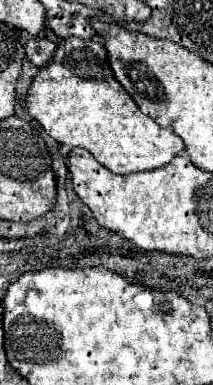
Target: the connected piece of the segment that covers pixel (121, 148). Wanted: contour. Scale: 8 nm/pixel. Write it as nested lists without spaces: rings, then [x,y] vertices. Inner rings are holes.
[[[70,36],[62,40],[54,52],[52,64],[46,68],[40,68],[40,72],[34,76],[32,86],[28,90],[26,104],[28,104],[30,116],[42,124],[48,136],[72,148],[74,146],[86,148],[102,166],[106,166],[114,174],[132,174],[132,172],[162,168],[172,158],[184,152],[182,138],[178,138],[170,130],[158,126],[154,120],[144,116],[140,108],[136,106],[136,102],[130,98],[130,94],[114,78],[108,58],[106,58],[106,48],[102,44],[102,38],[80,40],[80,38]]]

